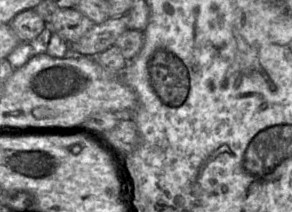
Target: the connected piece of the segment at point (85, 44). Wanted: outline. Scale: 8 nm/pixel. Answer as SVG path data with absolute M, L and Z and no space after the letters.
M128 16L108 18L94 26L78 41L69 43L69 49L83 55L94 56L112 47L119 36L128 29Z

